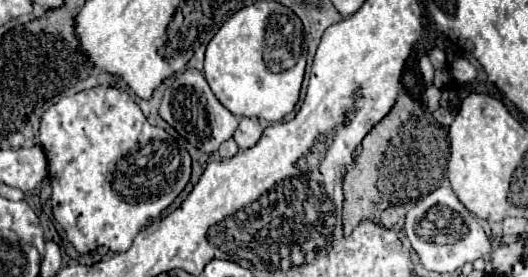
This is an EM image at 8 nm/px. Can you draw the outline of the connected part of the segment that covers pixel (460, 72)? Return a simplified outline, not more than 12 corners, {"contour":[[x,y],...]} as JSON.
{"contour":[[456,59],[450,67],[452,79],[472,83],[476,67],[468,59]]}

